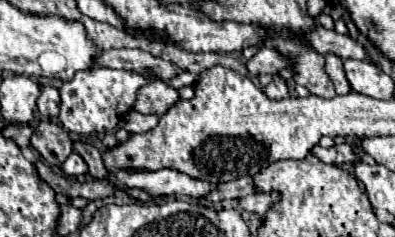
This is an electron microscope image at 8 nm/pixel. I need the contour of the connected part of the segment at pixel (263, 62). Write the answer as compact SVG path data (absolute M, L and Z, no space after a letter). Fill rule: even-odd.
M260 47L260 51L246 63L246 69L250 75L260 75L260 73L278 73L278 69L286 69L290 65L288 59L284 59L276 50L268 47Z

